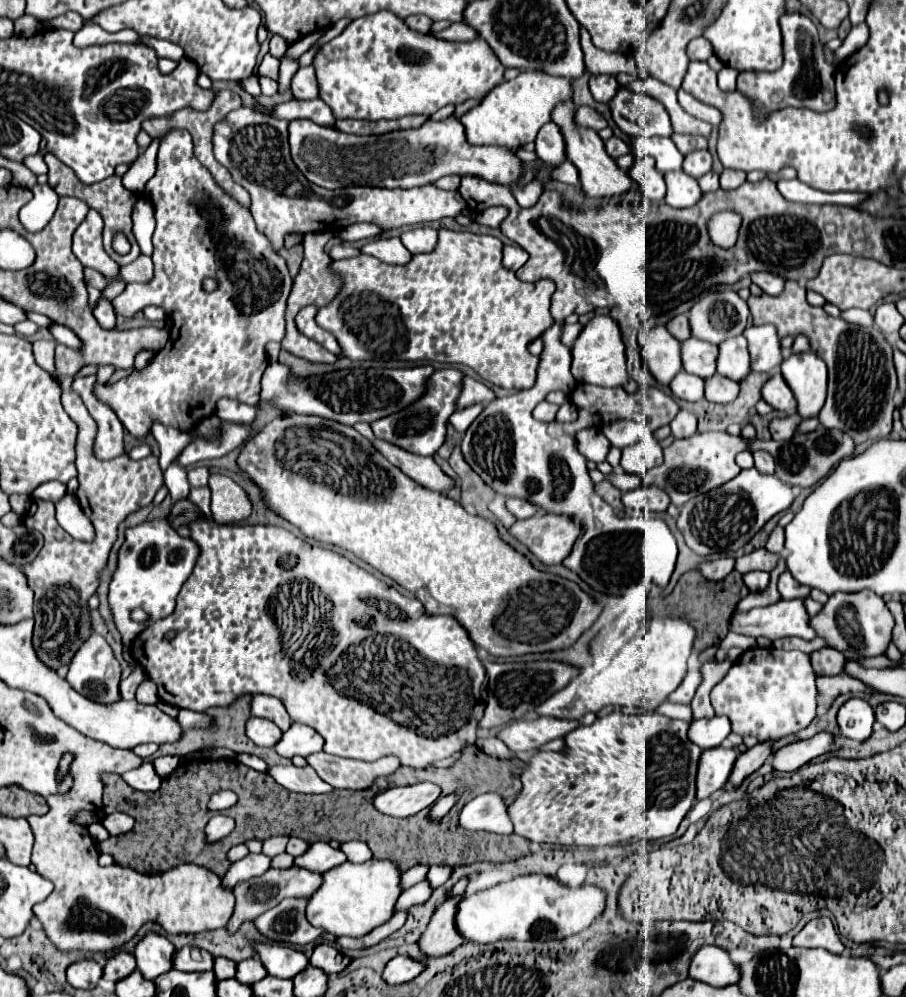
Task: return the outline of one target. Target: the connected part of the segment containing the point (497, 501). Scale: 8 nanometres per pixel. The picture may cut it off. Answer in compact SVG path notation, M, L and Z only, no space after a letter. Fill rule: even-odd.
M494 496L492 498L492 502L488 504L488 510L506 526L506 528L510 528L514 522L516 522L516 518L504 508L504 502L506 502L506 498L504 496Z

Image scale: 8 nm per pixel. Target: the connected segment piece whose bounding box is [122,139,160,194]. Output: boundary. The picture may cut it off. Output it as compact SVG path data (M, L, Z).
M160 139L152 140L152 144L148 146L148 150L142 152L142 156L138 156L130 170L122 176L122 184L126 190L130 190L132 194L142 194L146 182L154 176L156 171L157 152Z

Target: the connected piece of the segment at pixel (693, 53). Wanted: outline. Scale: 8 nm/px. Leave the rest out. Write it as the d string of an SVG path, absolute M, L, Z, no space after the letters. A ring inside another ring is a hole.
M700 36L700 38L694 38L694 40L688 44L686 54L688 54L690 60L708 60L708 58L714 54L714 50L712 50L712 44L710 44L706 38Z

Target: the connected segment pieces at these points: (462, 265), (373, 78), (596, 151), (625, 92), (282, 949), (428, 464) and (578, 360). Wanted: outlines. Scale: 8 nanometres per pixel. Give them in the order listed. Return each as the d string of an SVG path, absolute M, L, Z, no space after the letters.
M440 230L440 238L438 238L438 246L434 252L430 254L416 254L408 266L392 266L392 264L384 264L380 262L378 258L370 258L370 256L356 256L356 258L348 258L348 260L338 260L338 262L332 262L332 268L344 278L344 286L342 286L342 292L324 308L320 308L318 316L316 316L316 322L332 332L336 336L336 340L340 342L342 346L342 354L348 356L350 360L434 360L434 362L444 362L444 364L466 364L470 366L474 372L478 372L486 382L492 382L500 388L506 388L506 390L528 390L534 386L536 382L536 368L540 364L540 356L532 356L528 352L528 344L542 336L552 324L554 324L554 318L550 314L550 296L554 292L554 284L550 280L540 280L540 282L534 282L534 284L528 284L528 282L522 282L516 278L514 272L506 270L502 266L502 242L494 236L484 236L484 234L472 234L472 232L454 232L454 230Z
M384 10L352 20L340 36L320 48L314 58L314 68L320 84L320 98L332 108L334 116L362 120L392 120L408 114L432 116L446 104L462 104L470 98L484 98L504 78L504 66L482 40L442 42L434 36L408 30L404 20Z
M572 100L560 102L558 108L554 108L554 114L552 114L552 116L558 114L558 120L552 120L552 122L560 128L560 132L564 136L566 160L570 160L578 168L580 184L582 184L582 190L586 192L586 196L602 198L602 196L614 196L614 194L622 194L622 192L630 190L634 186L632 178L626 176L626 172L622 172L610 156L606 156L602 140L592 140L592 128L584 128L584 126L576 124L574 112L576 112L576 106L574 106Z
M620 86L616 96L608 102L608 106L612 112L612 120L628 136L670 136L672 134L672 126L670 126L666 108L648 94L638 94L638 92L632 92L632 90Z
M254 942L252 948L264 964L266 972L276 978L294 978L308 966L308 958L300 950L286 944Z
M360 422L360 424L354 424L354 428L364 436L368 438L374 448L390 462L394 464L396 468L400 468L406 476L410 476L414 482L418 482L420 486L424 488L430 488L430 490L446 490L446 488L452 488L454 486L454 480L448 478L440 466L434 462L434 458L430 456L418 456L418 454L412 454L400 446L394 446L386 440L380 440L374 436L370 424L366 422Z
M594 316L574 340L570 354L572 354L572 376L578 382L596 386L624 386L630 380L626 346L622 342L618 324L610 316Z

